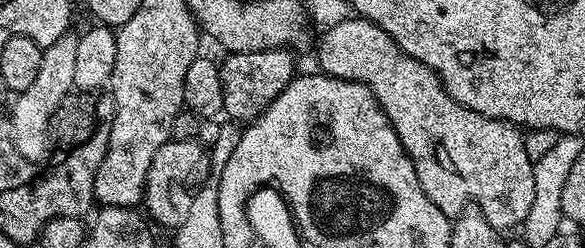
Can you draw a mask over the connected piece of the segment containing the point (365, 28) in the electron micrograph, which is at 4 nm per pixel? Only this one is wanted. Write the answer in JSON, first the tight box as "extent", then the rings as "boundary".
{"extent":[318,16,535,232],"boundary":[[[352,16],[343,23],[326,27],[322,32],[324,34],[319,42],[318,69],[330,78],[360,82],[371,90],[411,158],[425,196],[429,196],[429,200],[433,200],[433,204],[437,204],[441,212],[448,216],[458,216],[471,203],[497,231],[507,232],[510,226],[522,227],[525,216],[529,216],[529,208],[533,205],[535,168],[532,155],[527,155],[527,146],[519,135],[522,134],[520,127],[489,116],[481,116],[481,112],[473,112],[457,104],[457,100],[453,100],[453,96],[445,92],[433,71],[421,64],[421,60],[413,60],[413,56],[405,53],[393,40],[393,36],[389,36],[389,32],[377,28],[377,24],[369,20]]]}

